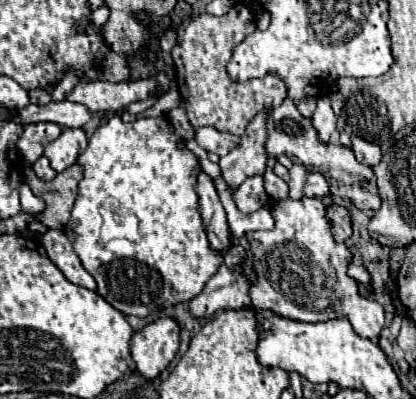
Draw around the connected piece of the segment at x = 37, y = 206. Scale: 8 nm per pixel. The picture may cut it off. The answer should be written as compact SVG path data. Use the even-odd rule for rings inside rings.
M26 180L20 182L20 202L22 202L24 212L28 212L28 214L40 214L44 210L44 202L32 194Z

